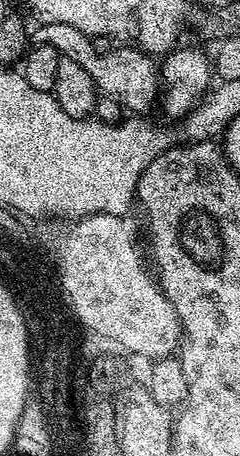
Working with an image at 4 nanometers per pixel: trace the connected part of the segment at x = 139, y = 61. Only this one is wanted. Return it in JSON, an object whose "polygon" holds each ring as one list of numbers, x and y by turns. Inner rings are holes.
{"polygon":[[44,23,36,27,36,31,31,32,31,42,38,46,40,44,52,45,62,58,68,61,76,61,76,65,84,65,92,77,94,86,105,98,115,99,119,105,130,113,146,113,146,110,156,104,160,99,160,67,155,56,147,55,144,51,139,51,133,45,115,46,115,51,106,51,103,55,94,52,93,42,88,41,80,29,73,25,60,25,59,23]]}

